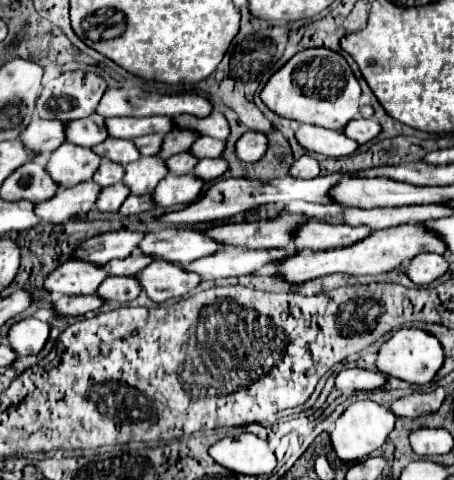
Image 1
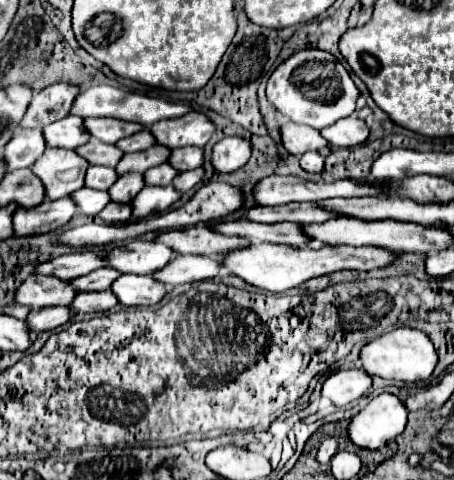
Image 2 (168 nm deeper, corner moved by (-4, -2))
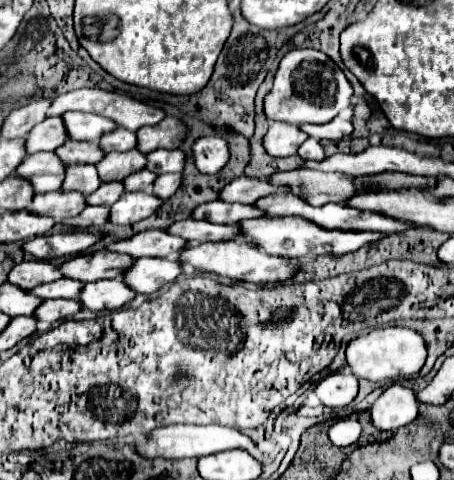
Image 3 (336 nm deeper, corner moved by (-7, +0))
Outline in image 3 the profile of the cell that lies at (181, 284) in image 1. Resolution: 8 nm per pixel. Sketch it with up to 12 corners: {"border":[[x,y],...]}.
{"border":[[100,280],[80,290],[92,312],[118,310],[136,294],[120,280]]}

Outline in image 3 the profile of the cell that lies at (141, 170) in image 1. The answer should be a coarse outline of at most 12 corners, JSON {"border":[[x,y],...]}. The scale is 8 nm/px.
{"border":[[122,182],[102,184],[86,196],[88,206],[110,208],[122,194]]}

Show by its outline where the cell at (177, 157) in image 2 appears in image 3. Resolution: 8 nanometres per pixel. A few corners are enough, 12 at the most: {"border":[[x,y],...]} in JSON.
{"border":[[182,150],[146,154],[146,170],[154,174],[182,172]]}

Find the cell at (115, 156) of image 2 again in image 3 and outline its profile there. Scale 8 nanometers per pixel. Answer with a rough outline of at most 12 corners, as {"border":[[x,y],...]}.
{"border":[[64,142],[54,152],[64,164],[96,164],[98,144]]}

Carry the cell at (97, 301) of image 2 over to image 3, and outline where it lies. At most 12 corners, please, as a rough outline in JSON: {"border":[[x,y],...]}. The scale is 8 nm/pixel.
{"border":[[44,300],[36,310],[38,322],[56,322],[76,314],[76,300]]}

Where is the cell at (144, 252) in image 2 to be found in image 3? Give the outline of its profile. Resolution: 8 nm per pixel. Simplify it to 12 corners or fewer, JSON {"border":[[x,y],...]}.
{"border":[[116,252],[78,254],[60,264],[62,278],[88,284],[116,278],[128,256]]}

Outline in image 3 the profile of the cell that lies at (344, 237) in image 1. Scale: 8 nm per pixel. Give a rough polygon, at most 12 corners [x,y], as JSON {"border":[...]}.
{"border":[[192,218],[170,224],[166,232],[196,244],[238,236],[236,226]]}

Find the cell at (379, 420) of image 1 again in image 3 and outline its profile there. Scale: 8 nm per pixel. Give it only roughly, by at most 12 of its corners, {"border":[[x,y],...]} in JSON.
{"border":[[392,384],[370,408],[380,430],[396,432],[418,416],[416,392]]}

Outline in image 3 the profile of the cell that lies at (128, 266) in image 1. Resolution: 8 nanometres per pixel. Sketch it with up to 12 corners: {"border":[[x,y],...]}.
{"border":[[54,280],[32,290],[40,300],[76,298],[84,284]]}

